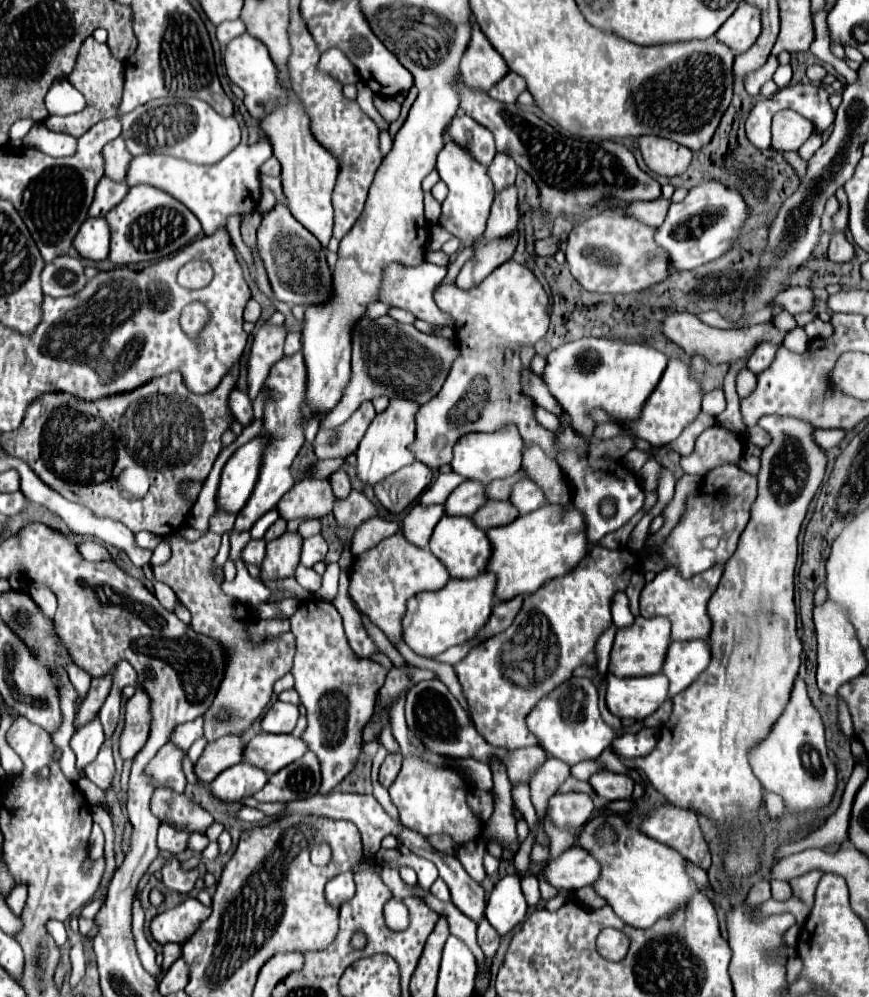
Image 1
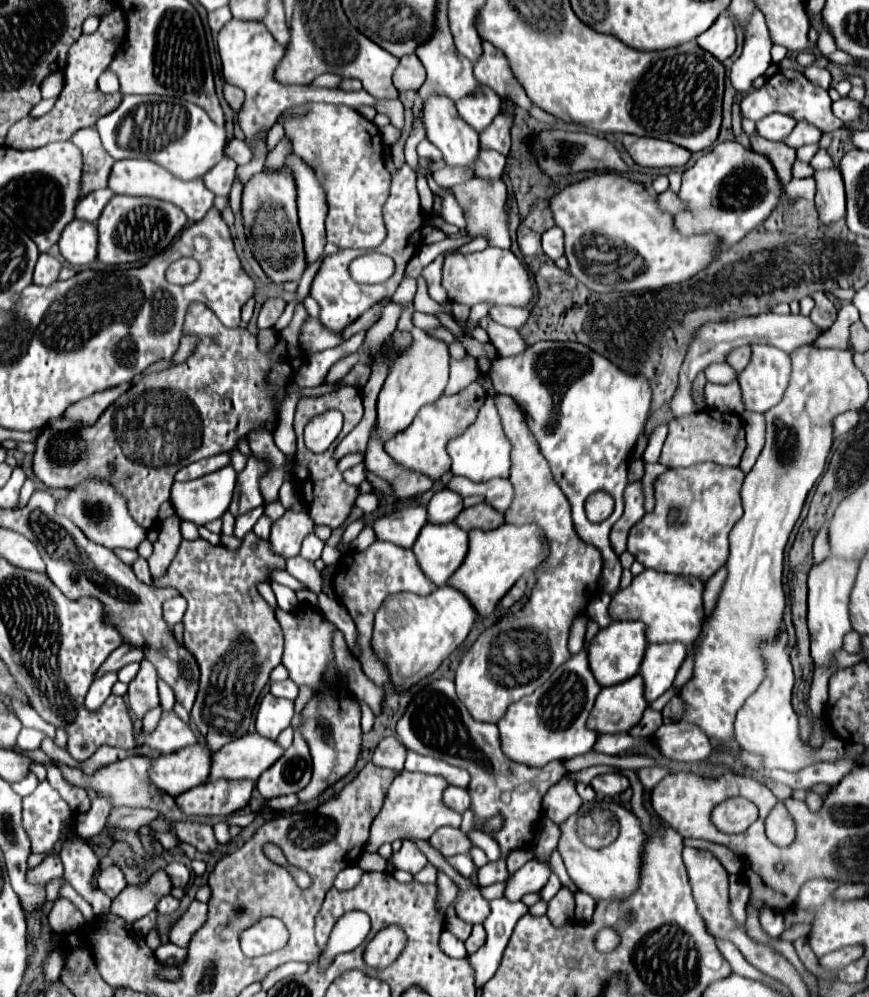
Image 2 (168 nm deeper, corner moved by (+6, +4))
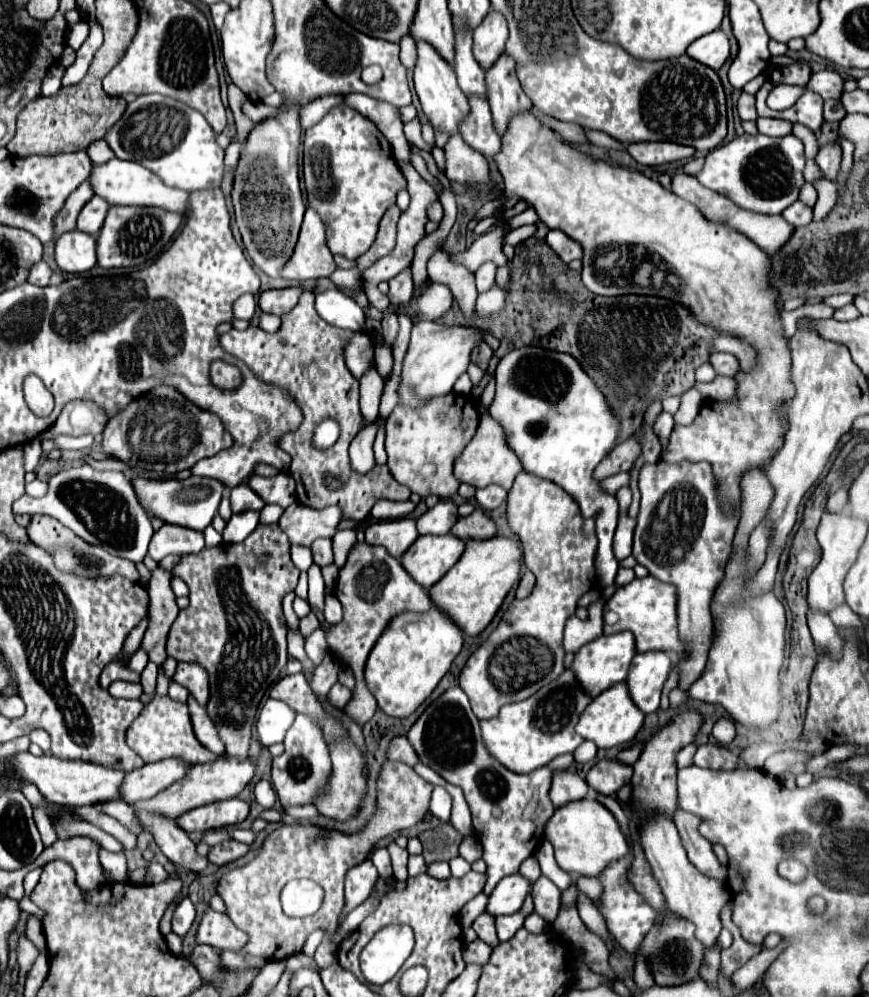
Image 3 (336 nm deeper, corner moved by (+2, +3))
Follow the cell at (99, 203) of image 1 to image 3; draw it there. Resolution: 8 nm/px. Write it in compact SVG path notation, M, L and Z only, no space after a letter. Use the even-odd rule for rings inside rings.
M93 196L93 198L83 206L83 210L79 212L77 230L79 230L79 232L85 232L85 234L91 234L91 236L97 236L99 230L101 230L101 226L103 226L103 220L105 220L107 210L109 210L109 204L107 204L103 198Z

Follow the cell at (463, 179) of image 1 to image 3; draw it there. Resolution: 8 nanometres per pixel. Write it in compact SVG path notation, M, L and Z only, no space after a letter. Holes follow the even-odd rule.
M415 40L417 44L417 64L415 64L415 92L421 100L421 108L427 114L429 122L435 128L441 128L445 132L459 134L457 126L461 122L461 118L465 118L465 114L469 114L469 102L467 96L461 92L455 72L449 66L449 62L429 44L423 40Z

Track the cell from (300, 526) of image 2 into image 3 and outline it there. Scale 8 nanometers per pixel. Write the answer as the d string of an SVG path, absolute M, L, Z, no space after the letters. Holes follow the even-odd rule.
M293 502L279 518L279 526L289 536L291 544L311 546L317 538L333 538L341 520L343 512L339 506L313 510Z

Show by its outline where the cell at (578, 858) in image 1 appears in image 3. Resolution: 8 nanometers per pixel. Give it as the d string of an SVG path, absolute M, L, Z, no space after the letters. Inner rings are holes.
M513 874L509 878L503 878L495 890L489 894L489 902L485 906L485 912L491 916L503 916L503 914L515 914L521 910L525 896L531 890L531 882L525 880L521 874Z

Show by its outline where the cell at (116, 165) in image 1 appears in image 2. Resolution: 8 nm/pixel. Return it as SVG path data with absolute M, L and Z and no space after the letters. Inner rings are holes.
M79 129L71 139L75 147L83 153L83 187L81 195L87 195L89 191L107 187L111 167L115 163L109 153L105 153L105 147L101 143L101 137L95 129Z

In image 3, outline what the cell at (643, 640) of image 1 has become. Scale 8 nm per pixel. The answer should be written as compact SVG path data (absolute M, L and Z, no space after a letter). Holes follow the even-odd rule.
M617 632L611 636L599 636L597 640L585 644L577 654L575 660L571 664L571 670L579 682L579 686L583 688L583 692L591 698L595 698L597 694L601 694L601 690L605 690L605 686L613 686L617 682L623 682L627 678L629 672L629 664L635 656L635 638L629 632Z

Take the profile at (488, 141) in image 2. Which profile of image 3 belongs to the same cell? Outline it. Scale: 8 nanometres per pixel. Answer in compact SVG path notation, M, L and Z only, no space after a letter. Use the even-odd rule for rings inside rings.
M505 52L493 62L491 68L485 70L485 86L495 130L499 134L507 130L507 122L513 114L519 110L529 110L533 106L517 80L515 60Z

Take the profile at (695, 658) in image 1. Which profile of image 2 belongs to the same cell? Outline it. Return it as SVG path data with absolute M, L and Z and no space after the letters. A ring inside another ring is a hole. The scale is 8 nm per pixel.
M651 643L641 663L641 677L645 681L645 699L655 701L671 685L687 657L687 645L675 643Z

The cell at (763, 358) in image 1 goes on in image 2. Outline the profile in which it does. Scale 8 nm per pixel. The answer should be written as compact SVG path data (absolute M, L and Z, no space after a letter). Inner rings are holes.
M745 345L745 347L741 347L741 349L733 349L733 353L729 353L729 365L737 371L737 373L741 373L747 365L749 365L749 359L751 359L751 347L749 345Z

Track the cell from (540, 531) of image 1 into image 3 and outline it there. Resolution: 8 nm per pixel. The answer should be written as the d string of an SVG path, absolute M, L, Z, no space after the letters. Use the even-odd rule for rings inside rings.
M495 536L489 540L467 540L461 562L457 562L441 582L429 588L429 598L439 610L449 614L465 636L477 636L487 628L507 592L519 580L519 566L521 550L511 538Z

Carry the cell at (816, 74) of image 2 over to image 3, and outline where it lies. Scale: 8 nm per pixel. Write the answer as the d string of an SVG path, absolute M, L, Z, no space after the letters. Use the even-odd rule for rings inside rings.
M821 70L815 72L809 80L809 88L817 92L823 100L839 100L843 96L843 78L835 70Z

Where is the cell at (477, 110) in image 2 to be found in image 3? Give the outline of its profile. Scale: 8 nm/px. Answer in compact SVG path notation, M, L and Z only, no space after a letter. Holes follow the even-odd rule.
M455 28L455 72L457 82L465 94L485 96L485 74L473 56L473 32L469 28Z

